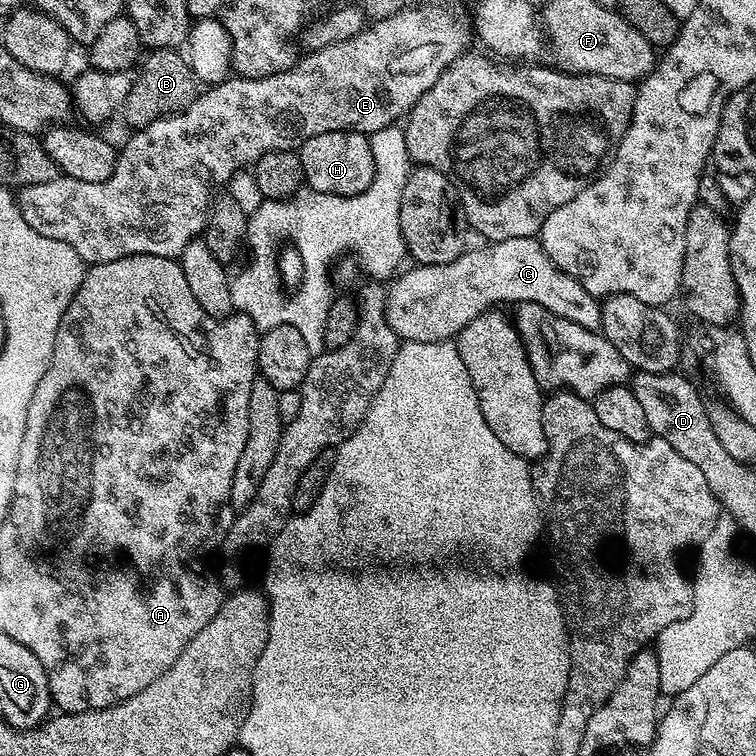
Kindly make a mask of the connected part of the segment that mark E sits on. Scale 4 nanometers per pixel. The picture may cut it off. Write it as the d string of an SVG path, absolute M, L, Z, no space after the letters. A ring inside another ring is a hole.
M420 4L404 8L398 14L386 17L385 20L375 21L371 26L365 26L360 33L342 42L334 42L333 45L326 46L324 49L309 51L301 55L296 61L296 65L290 70L270 74L255 80L249 76L233 75L232 80L224 80L221 84L216 84L213 88L208 88L199 93L190 106L186 106L182 111L174 113L173 116L166 116L163 120L156 120L150 126L141 128L131 133L132 137L122 144L122 155L119 157L116 172L106 182L82 182L78 178L70 178L63 174L57 176L50 182L41 184L28 184L19 189L18 203L26 222L38 230L46 238L54 238L58 242L66 242L75 252L83 258L85 265L105 264L114 262L118 258L127 256L171 256L179 257L180 251L187 246L190 241L197 239L204 231L204 223L208 221L208 208L212 205L215 184L224 184L239 168L255 165L256 160L263 152L273 152L274 150L296 150L300 145L305 144L314 134L326 134L327 132L363 132L374 134L383 128L393 127L394 122L407 117L408 111L416 105L418 98L438 82L442 70L450 66L462 53L469 51L468 44L474 40L474 32L468 24L452 8L447 8L444 4Z

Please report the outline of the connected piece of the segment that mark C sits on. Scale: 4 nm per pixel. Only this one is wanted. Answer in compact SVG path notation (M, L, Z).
M536 236L506 238L485 243L483 246L485 248L469 247L452 262L442 265L417 263L409 272L401 271L387 285L384 298L386 322L390 322L390 330L394 330L394 334L400 337L401 341L442 342L452 340L459 336L461 330L474 318L495 309L499 305L496 304L499 300L504 304L512 304L511 306L537 304L550 310L550 314L554 314L558 318L566 318L566 322L574 322L591 332L600 328L602 322L601 301L597 297L591 296L586 290L586 286L582 286L582 282L578 282L573 276L563 272L554 261L549 259Z

